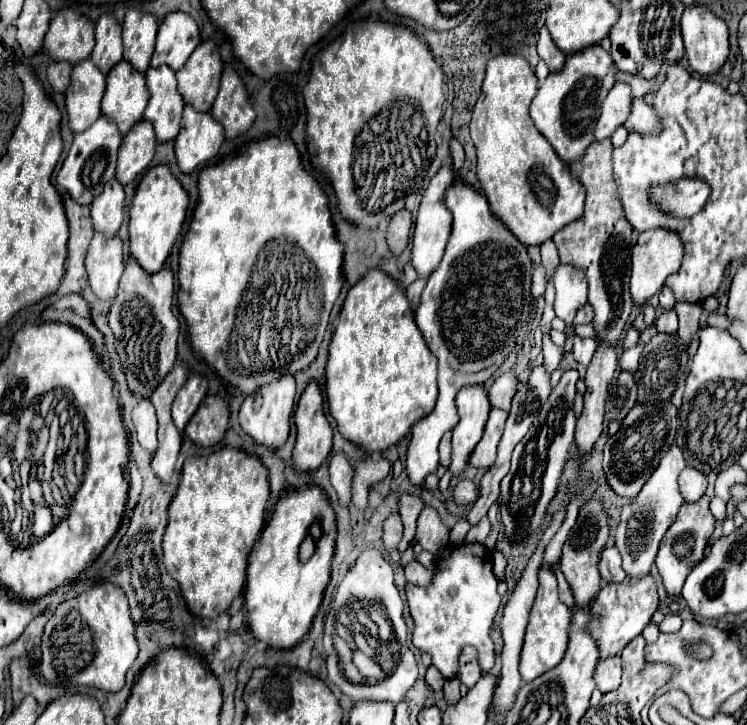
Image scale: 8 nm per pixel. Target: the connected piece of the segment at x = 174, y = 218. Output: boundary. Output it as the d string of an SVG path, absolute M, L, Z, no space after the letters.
M156 165L144 173L130 205L130 253L148 273L158 273L182 229L188 209L188 193L166 165Z

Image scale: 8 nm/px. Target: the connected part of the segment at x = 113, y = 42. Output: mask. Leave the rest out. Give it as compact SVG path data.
M102 15L96 23L96 47L90 55L94 65L106 75L118 61L122 61L122 29L114 15Z

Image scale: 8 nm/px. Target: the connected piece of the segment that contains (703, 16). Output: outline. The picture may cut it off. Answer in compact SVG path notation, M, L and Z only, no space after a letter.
M690 5L682 15L680 27L690 67L700 75L720 71L730 55L726 23L704 5Z

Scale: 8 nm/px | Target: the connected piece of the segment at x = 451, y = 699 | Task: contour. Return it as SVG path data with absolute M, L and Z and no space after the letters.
M457 677L445 681L443 690L447 706L453 705L460 699L460 685L461 682Z

